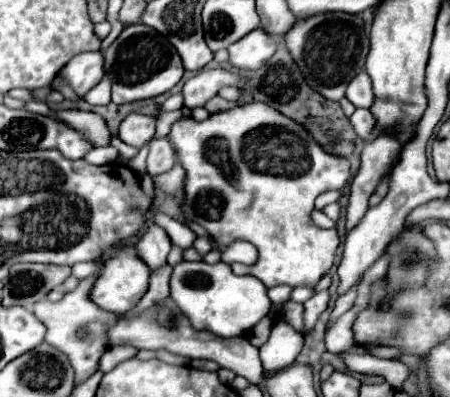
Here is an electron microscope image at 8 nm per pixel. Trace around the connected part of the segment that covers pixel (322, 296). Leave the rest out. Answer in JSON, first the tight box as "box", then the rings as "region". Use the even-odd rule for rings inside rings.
{"box":[305,291,329,329],"region":[[[321,291],[321,293],[315,293],[307,303],[305,303],[305,329],[313,329],[319,315],[327,309],[327,301],[329,301],[329,293],[327,291]]]}

